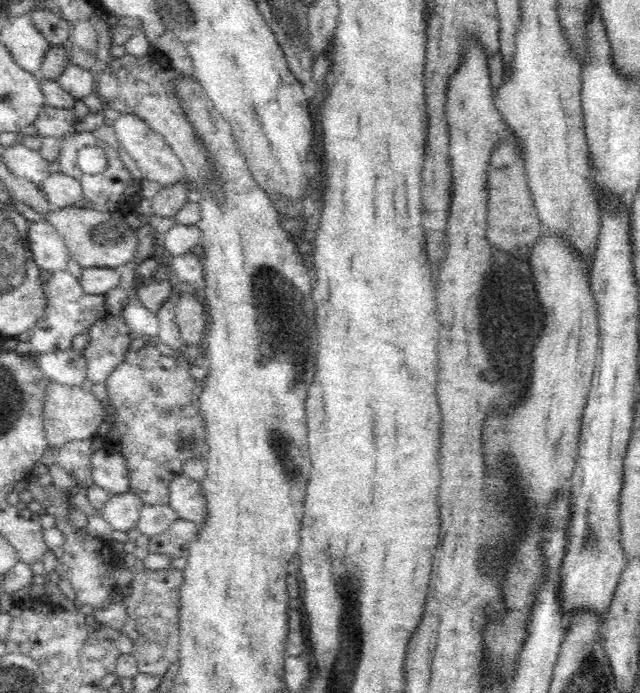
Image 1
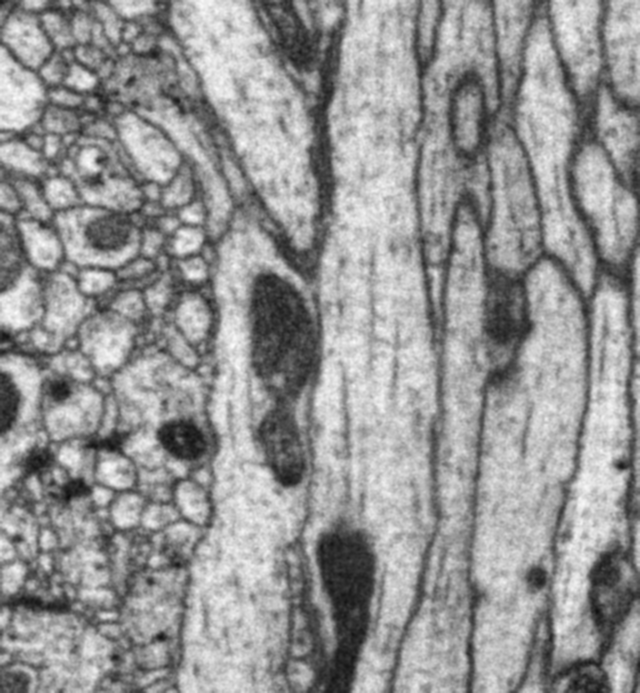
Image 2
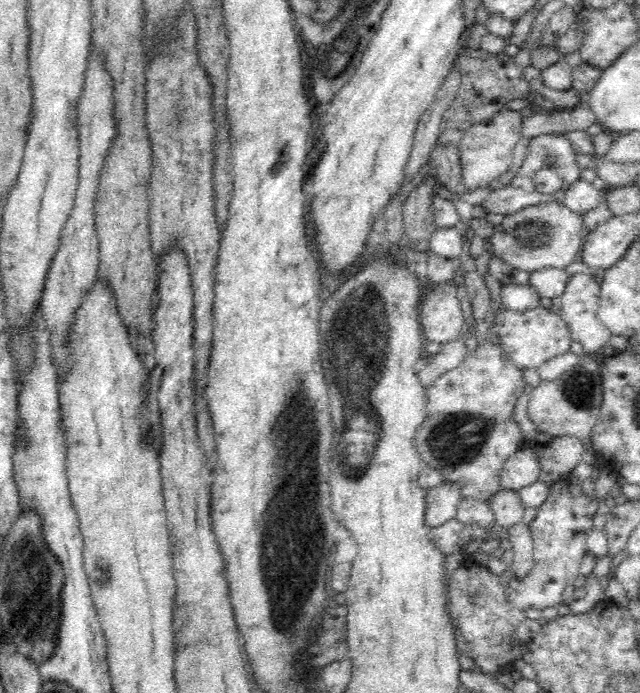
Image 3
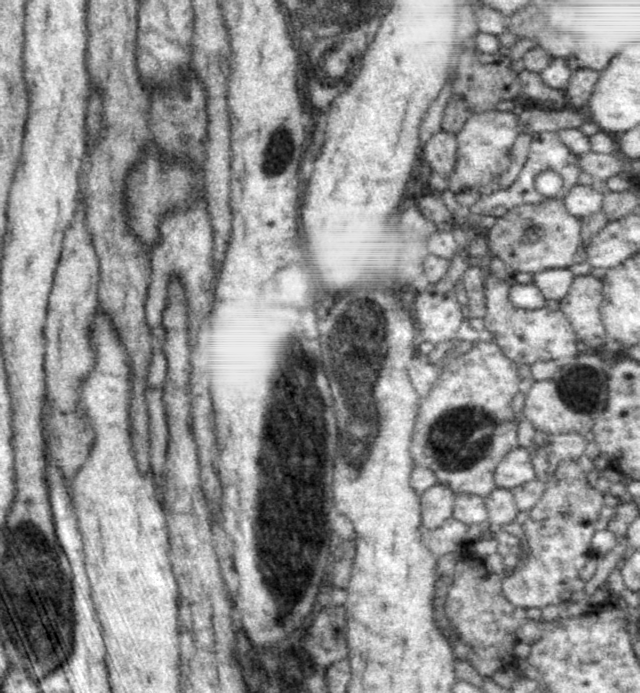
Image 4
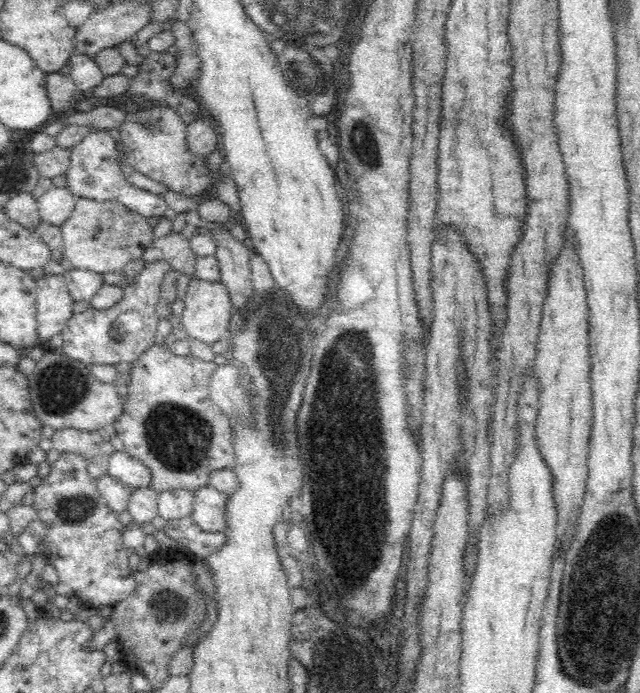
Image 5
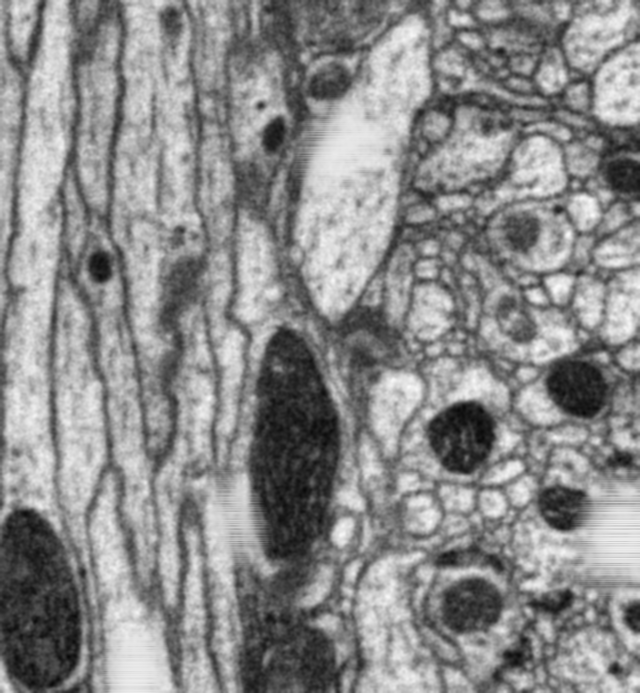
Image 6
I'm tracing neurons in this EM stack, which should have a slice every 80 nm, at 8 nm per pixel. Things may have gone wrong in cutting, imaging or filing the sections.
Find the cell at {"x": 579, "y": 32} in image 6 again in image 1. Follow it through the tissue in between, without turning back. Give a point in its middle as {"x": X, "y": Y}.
{"x": 26, "y": 46}

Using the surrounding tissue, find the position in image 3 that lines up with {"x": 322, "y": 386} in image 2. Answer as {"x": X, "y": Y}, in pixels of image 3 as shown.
{"x": 317, "y": 386}

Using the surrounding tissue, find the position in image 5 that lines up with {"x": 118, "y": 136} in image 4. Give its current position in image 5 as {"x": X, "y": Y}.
{"x": 521, "y": 136}

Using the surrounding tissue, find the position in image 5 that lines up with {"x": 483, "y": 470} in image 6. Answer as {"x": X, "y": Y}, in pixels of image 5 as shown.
{"x": 156, "y": 470}

